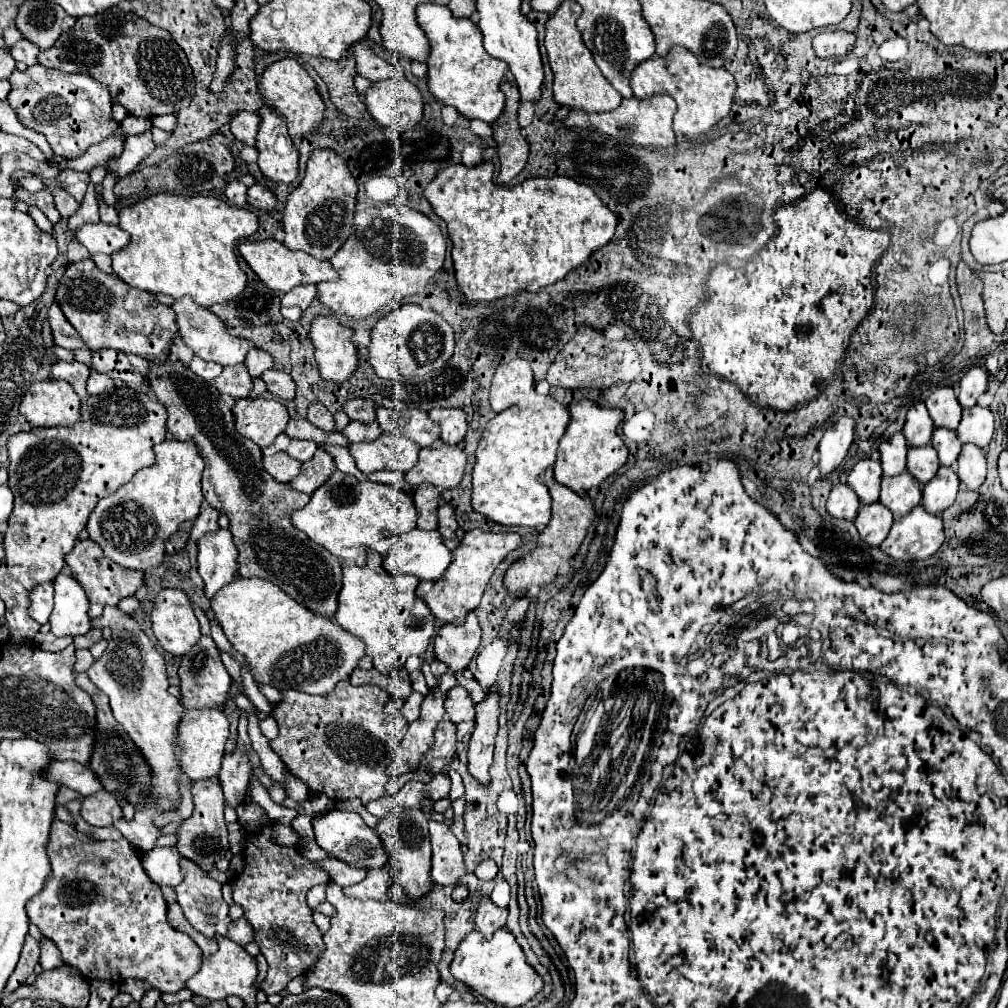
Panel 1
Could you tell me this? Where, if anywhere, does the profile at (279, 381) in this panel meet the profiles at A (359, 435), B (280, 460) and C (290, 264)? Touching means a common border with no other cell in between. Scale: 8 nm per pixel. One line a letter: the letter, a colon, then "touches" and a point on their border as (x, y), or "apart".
A: apart
B: apart
C: apart

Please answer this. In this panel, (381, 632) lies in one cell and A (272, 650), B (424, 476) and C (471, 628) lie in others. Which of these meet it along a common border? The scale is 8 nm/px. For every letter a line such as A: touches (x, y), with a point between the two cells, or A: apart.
A: touches (351, 633)
B: apart
C: touches (434, 637)

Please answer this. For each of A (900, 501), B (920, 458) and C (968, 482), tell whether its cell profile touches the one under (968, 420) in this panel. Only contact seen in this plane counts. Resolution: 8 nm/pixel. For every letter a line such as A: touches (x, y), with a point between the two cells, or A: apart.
A: apart
B: apart
C: touches (975, 444)

